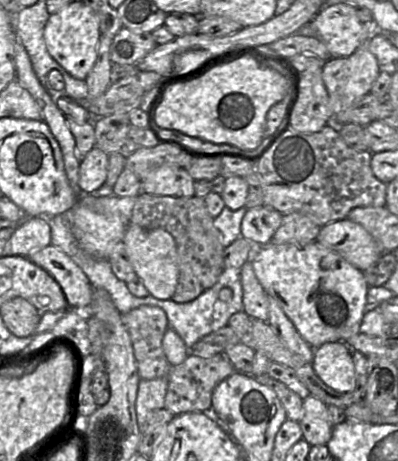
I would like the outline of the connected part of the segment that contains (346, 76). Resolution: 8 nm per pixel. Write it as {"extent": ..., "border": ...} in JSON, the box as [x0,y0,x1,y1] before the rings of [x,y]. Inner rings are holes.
{"extent":[321,41,381,123],"border":[[[367,41],[347,57],[331,58],[321,68],[322,78],[328,92],[332,123],[334,117],[351,107],[357,100],[370,93],[371,87],[381,71],[376,57],[369,51]]]}

